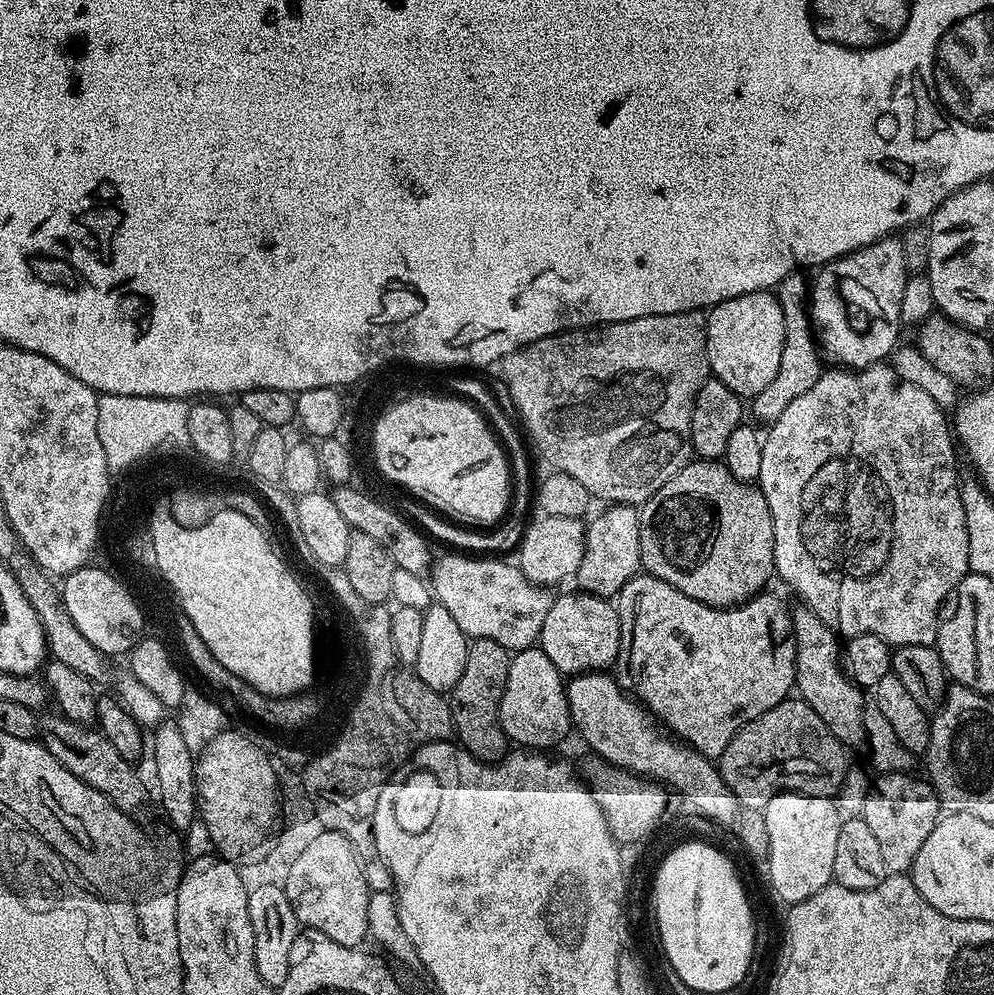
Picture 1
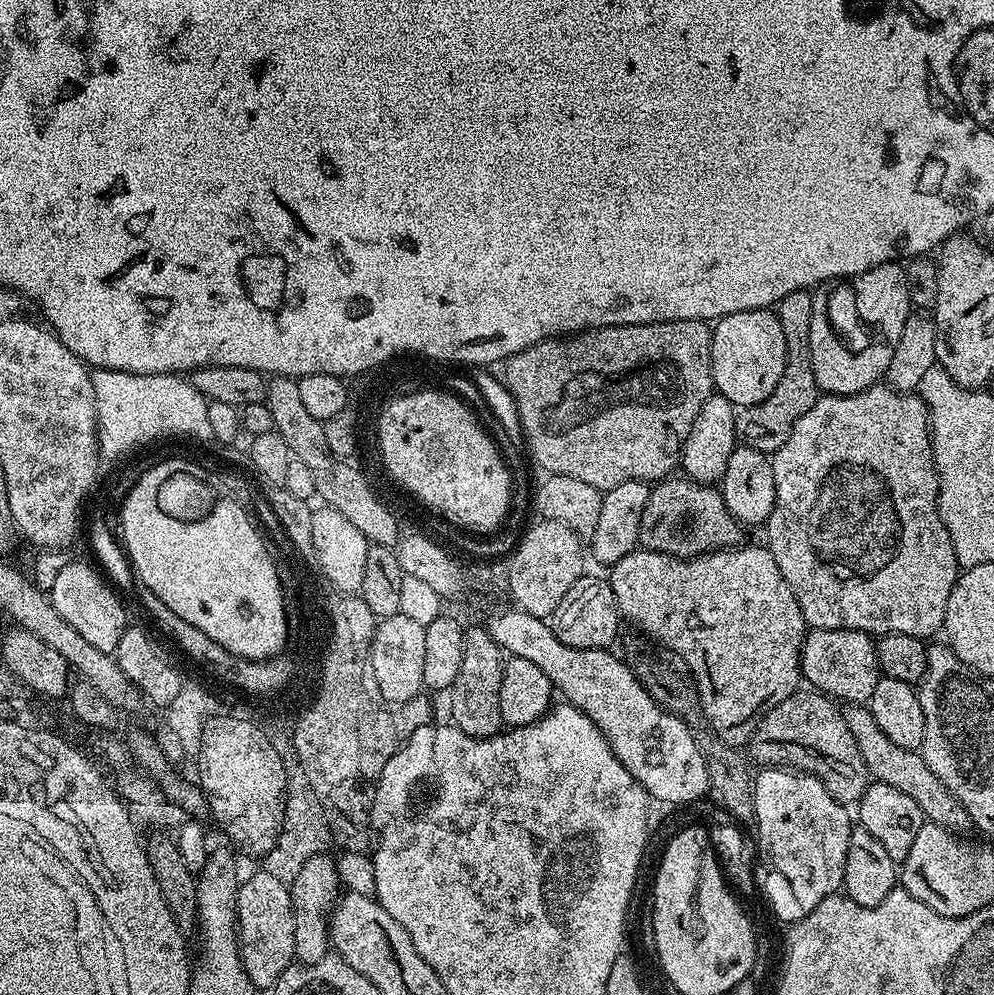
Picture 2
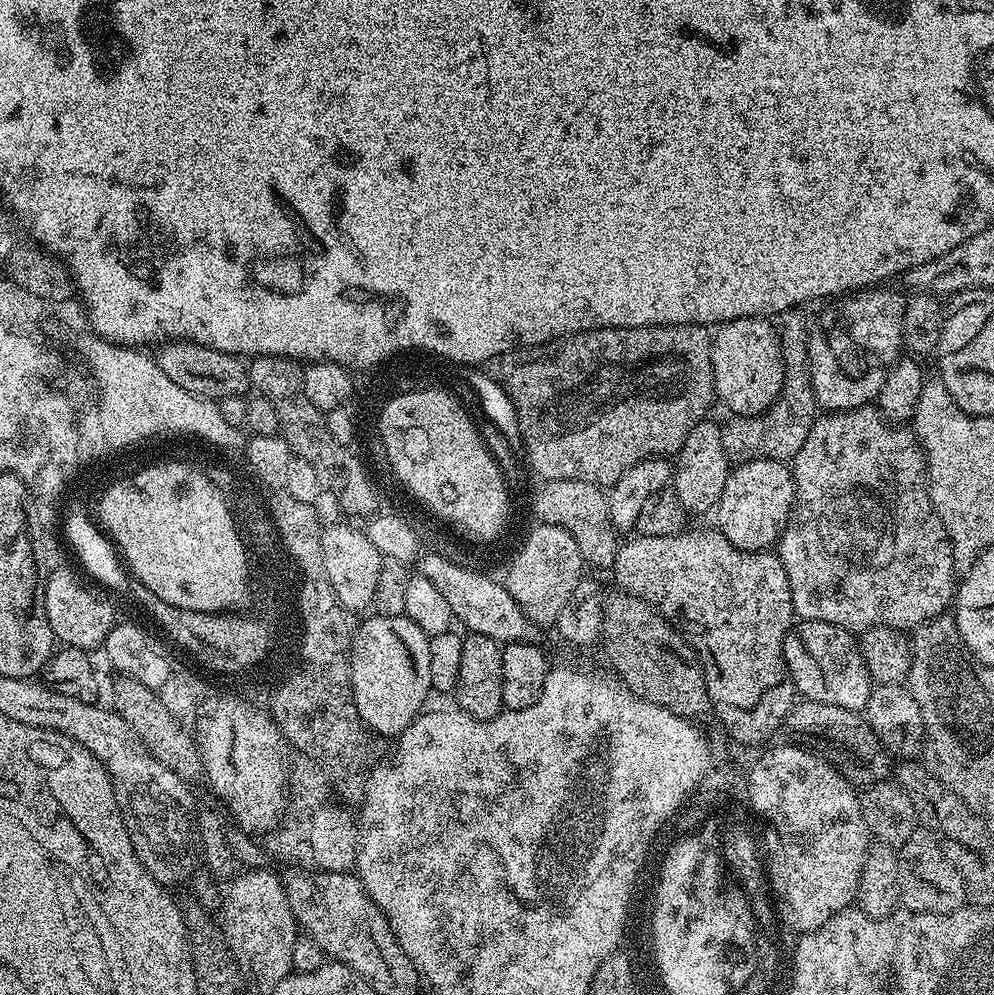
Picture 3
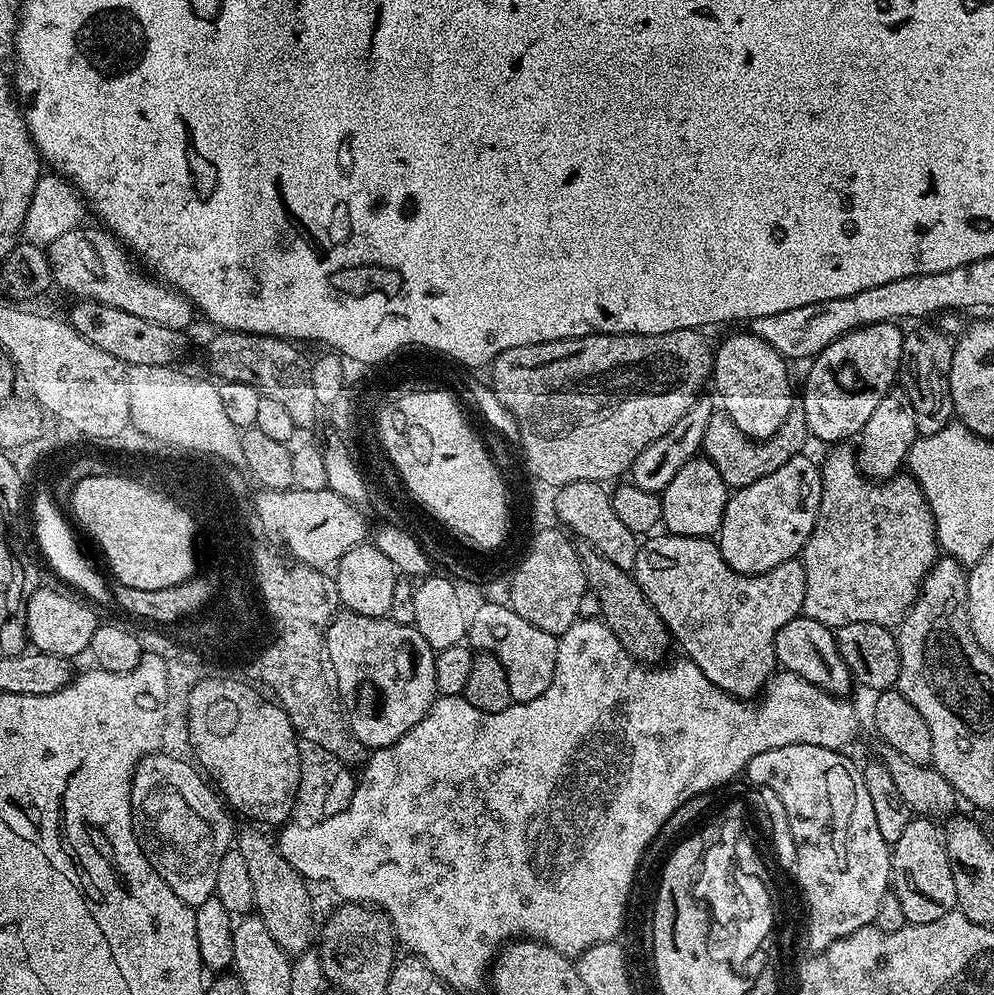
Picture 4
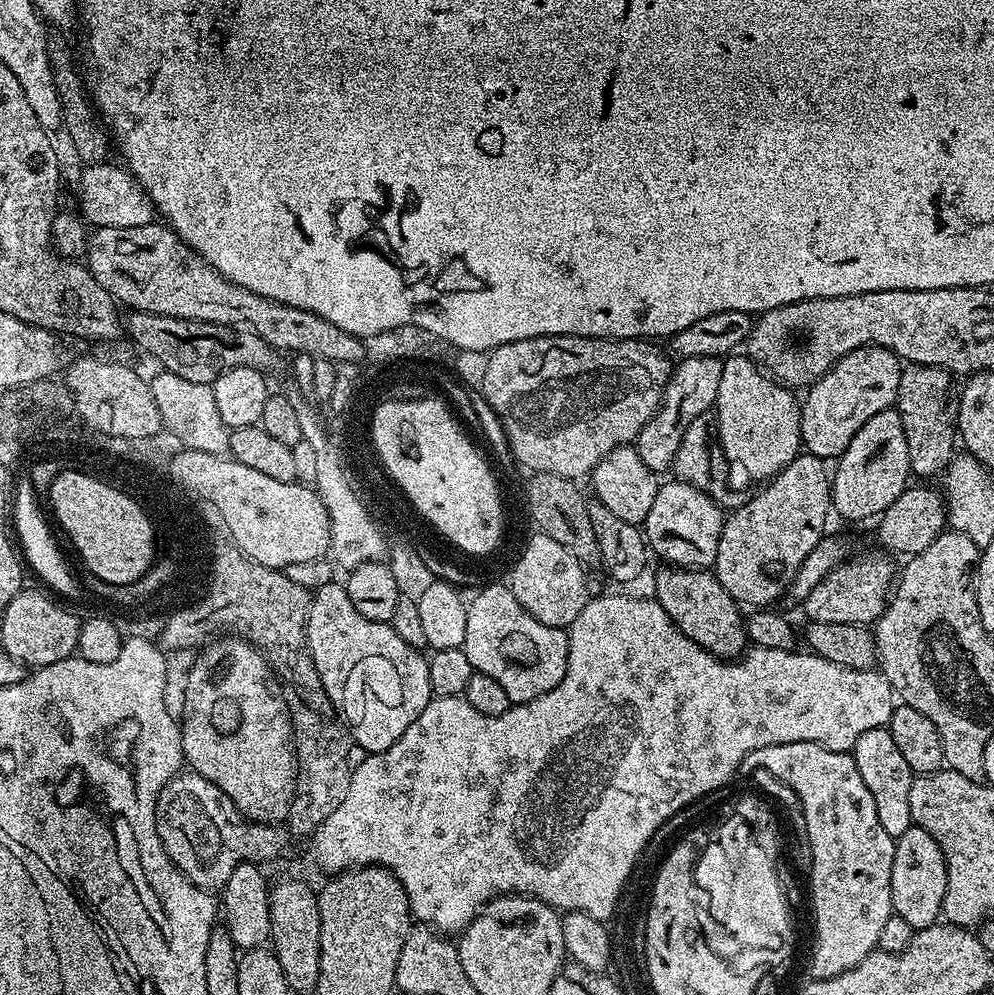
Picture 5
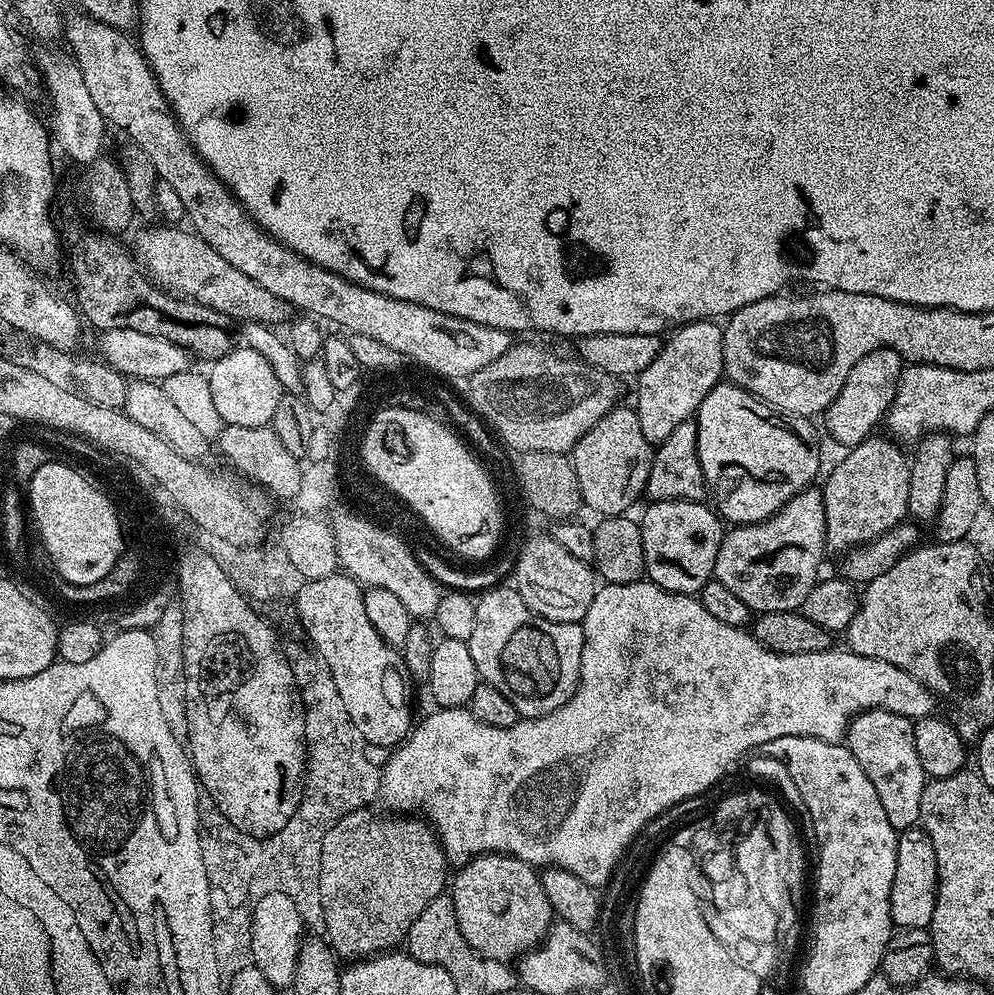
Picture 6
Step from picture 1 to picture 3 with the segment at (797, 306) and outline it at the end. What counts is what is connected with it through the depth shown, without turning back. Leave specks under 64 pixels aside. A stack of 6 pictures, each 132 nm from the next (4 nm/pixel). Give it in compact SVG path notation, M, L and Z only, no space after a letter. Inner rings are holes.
M789 310L783 313L781 324L778 324L780 349L784 355L784 385L778 398L765 411L757 416L733 415L732 420L723 421L722 450L726 450L729 461L745 464L751 460L791 461L802 450L806 434L810 434L812 423L818 415L816 392L812 389L812 375L808 369L808 338L810 327L804 321L800 310Z

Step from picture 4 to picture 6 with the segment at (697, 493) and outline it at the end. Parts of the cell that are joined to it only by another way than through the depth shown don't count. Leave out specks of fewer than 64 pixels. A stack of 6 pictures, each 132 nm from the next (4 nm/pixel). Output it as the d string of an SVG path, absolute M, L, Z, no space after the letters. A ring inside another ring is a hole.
M657 500L647 505L644 517L639 517L644 571L647 579L662 590L691 596L713 579L718 546L726 528L721 517L706 505L695 500Z

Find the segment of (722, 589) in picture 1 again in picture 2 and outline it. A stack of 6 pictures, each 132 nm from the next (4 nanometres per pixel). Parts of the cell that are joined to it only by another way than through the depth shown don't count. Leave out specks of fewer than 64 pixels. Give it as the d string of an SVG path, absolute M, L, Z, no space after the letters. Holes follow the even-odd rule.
M687 478L672 479L657 483L649 491L640 523L640 544L647 551L687 558L735 548L741 543L742 525L728 513L719 487Z

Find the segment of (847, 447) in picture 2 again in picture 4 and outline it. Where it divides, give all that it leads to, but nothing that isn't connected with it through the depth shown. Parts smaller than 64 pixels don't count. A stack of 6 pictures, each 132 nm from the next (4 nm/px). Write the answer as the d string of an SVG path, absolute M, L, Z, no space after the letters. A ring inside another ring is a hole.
M832 446L827 449L828 457L824 464L819 465L820 480L822 481L822 494L820 505L816 511L816 525L806 542L802 553L802 563L806 574L806 594L804 595L803 615L814 618L814 622L822 622L827 628L837 629L846 626L850 622L874 622L884 628L892 628L899 625L907 612L912 609L912 603L920 597L920 588L928 576L928 571L936 565L938 559L938 545L936 542L936 519L926 502L926 498L920 489L920 483L911 474L897 474L891 480L875 481L868 479L860 471L860 465L856 463L856 452L848 446Z

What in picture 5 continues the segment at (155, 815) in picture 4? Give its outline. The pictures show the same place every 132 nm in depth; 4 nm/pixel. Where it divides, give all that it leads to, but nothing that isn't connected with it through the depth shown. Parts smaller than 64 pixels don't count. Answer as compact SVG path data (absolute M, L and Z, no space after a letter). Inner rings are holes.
M191 770L181 771L156 795L156 832L172 865L199 888L223 889L239 864L253 862L272 848L267 828L245 828L232 817L232 804L217 792L218 786Z

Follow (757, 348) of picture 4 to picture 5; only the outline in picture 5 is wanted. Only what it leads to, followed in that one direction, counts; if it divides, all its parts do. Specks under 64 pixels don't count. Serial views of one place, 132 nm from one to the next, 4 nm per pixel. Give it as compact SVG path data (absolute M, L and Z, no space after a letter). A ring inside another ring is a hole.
M732 354L724 360L722 382L714 415L720 445L729 465L741 468L759 482L767 481L785 468L795 456L801 455L800 405L797 393L784 387L763 371L759 364L744 354Z

